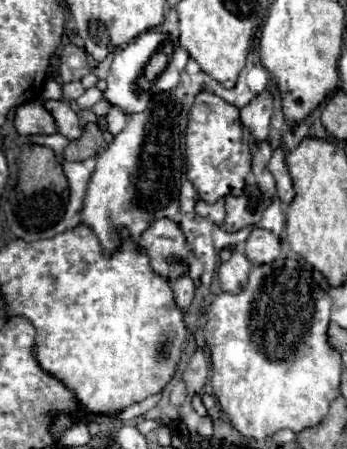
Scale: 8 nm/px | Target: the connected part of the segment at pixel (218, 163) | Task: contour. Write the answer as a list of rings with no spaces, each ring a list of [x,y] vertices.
[[[199,93],[191,107],[187,131],[185,131],[185,161],[187,179],[197,189],[205,203],[215,203],[227,195],[243,195],[243,189],[251,173],[251,153],[249,153],[249,131],[239,121],[239,109],[227,105],[221,97],[213,93]]]

